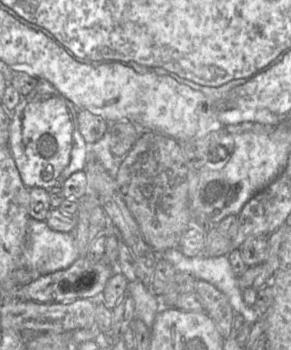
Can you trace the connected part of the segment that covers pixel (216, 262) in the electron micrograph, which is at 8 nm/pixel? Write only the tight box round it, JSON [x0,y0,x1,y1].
[157,248,261,324]

